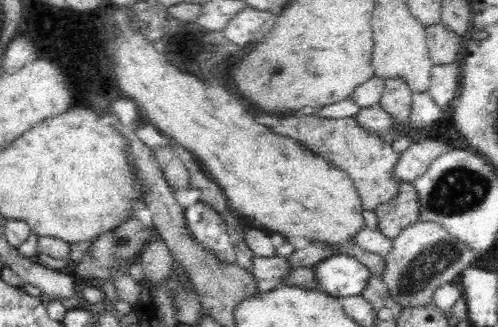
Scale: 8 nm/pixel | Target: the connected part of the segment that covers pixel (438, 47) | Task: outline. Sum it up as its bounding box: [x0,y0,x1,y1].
[426,23,463,66]

